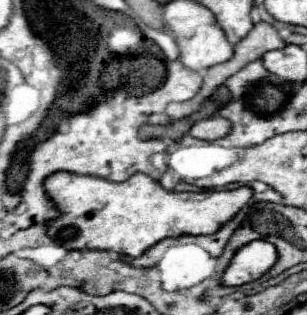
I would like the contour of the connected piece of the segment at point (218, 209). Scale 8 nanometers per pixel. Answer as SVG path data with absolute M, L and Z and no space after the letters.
M55 173L45 181L45 189L63 213L49 223L49 237L65 249L105 249L129 257L141 257L147 249L167 237L209 235L229 223L251 199L251 187L225 191L173 193L143 173L115 183L103 177Z

